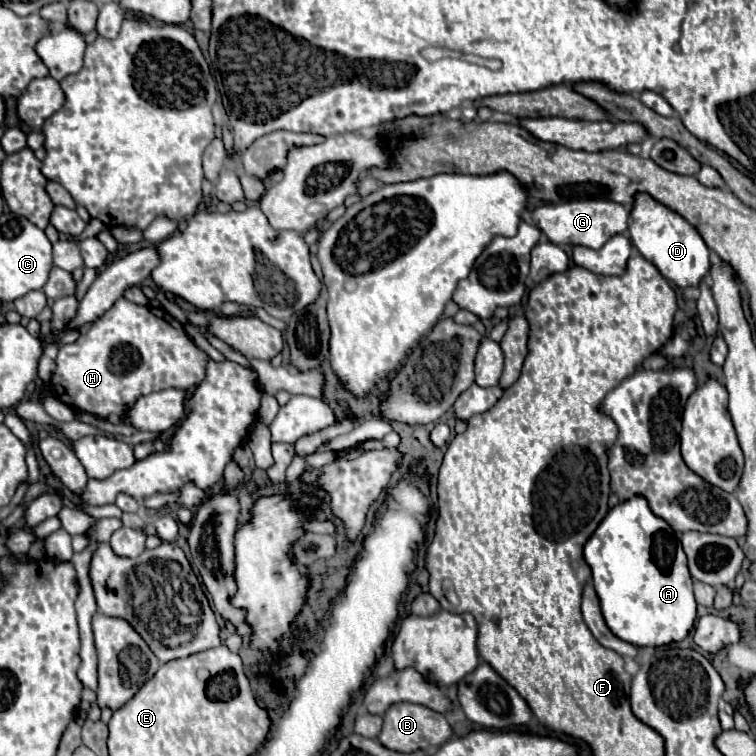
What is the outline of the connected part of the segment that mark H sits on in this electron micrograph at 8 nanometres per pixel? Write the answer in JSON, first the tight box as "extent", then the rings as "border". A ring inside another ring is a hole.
{"extent":[51,297,207,419],"border":[[[121,297],[113,303],[109,313],[103,313],[97,321],[93,321],[93,325],[85,333],[81,333],[75,343],[59,347],[57,369],[51,377],[51,391],[61,403],[73,409],[81,409],[103,419],[107,419],[109,415],[121,417],[127,405],[131,405],[141,395],[149,395],[153,391],[169,387],[187,389],[199,385],[201,379],[205,377],[205,363],[207,355],[189,339],[183,325],[173,315],[169,315],[159,307],[135,305],[125,297]],[[133,353],[139,353],[141,359],[141,363],[135,369],[133,369]]]}

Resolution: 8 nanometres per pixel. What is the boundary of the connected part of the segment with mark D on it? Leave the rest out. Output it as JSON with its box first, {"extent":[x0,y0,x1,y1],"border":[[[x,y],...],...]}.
{"extent":[629,193,709,287],"border":[[[637,193],[631,209],[629,221],[631,241],[637,251],[651,261],[665,279],[673,281],[677,287],[697,287],[699,281],[709,273],[709,247],[705,245],[699,231],[689,225],[679,213],[671,211],[669,207],[655,201],[649,193]]]}

